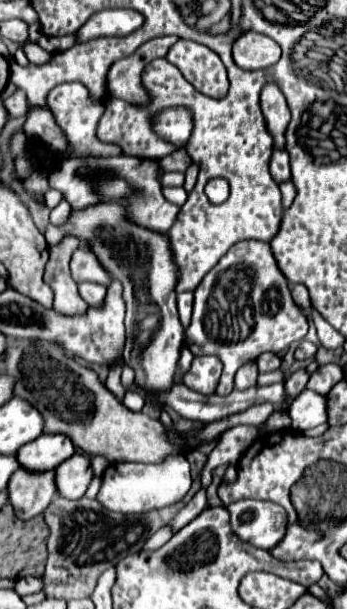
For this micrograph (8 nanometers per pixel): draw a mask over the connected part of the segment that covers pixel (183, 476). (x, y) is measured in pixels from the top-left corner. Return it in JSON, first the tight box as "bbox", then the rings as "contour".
{"bbox":[96,454,192,514],"contour":[[[170,454],[160,464],[110,464],[102,476],[102,488],[96,500],[110,512],[144,514],[180,502],[192,486],[190,464],[184,454]]]}

